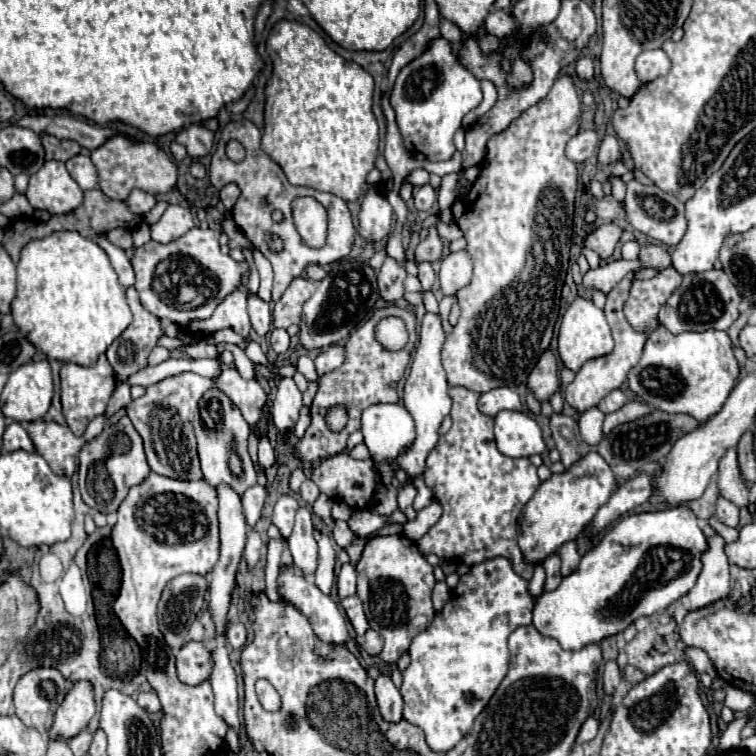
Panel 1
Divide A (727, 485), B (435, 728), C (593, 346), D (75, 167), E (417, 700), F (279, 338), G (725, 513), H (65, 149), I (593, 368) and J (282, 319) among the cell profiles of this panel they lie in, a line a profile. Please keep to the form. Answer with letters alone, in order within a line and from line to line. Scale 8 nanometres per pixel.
A
B E
C
D
F
G
H
I
J

